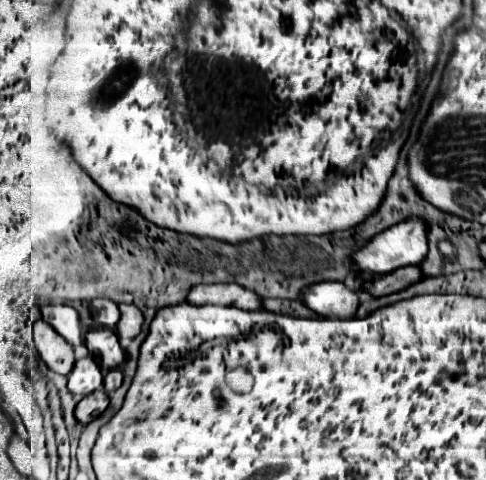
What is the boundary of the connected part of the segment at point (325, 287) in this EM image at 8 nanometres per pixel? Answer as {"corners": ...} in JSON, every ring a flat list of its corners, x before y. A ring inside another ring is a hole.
{"corners":[[318,282,300,290,300,300,324,318,352,318,358,306,358,294,342,282]]}

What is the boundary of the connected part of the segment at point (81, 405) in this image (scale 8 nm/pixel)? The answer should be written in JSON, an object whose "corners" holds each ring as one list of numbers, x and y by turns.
{"corners":[[96,390,96,394,88,394,88,398,80,400,76,406,76,418,82,424,90,424,108,408,108,394,104,390]]}

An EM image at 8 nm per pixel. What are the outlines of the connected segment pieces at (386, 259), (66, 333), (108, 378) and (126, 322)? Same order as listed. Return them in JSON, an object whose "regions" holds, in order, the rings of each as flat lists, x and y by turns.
{"regions":[[[408,218,408,222,400,222,396,226,390,226,388,230,376,234,372,240,368,240,366,246,352,252,352,268,356,272,372,272,372,274,388,274,402,266,416,266,424,260,424,254,428,252,428,244,424,238,424,222,420,218]],[[60,304,60,306,44,306,42,308,42,318,74,348,84,344,82,338,82,330,80,330,80,316,78,312,68,306,68,304]],[[110,370,106,376,104,376,104,390,110,394,114,392,116,388,120,388,122,384,122,372,120,370]],[[120,304,120,320,118,320,118,326,116,326,116,334,120,338,130,338,132,340,134,336,140,334,142,322,144,322,144,316,142,316,138,306]]]}

